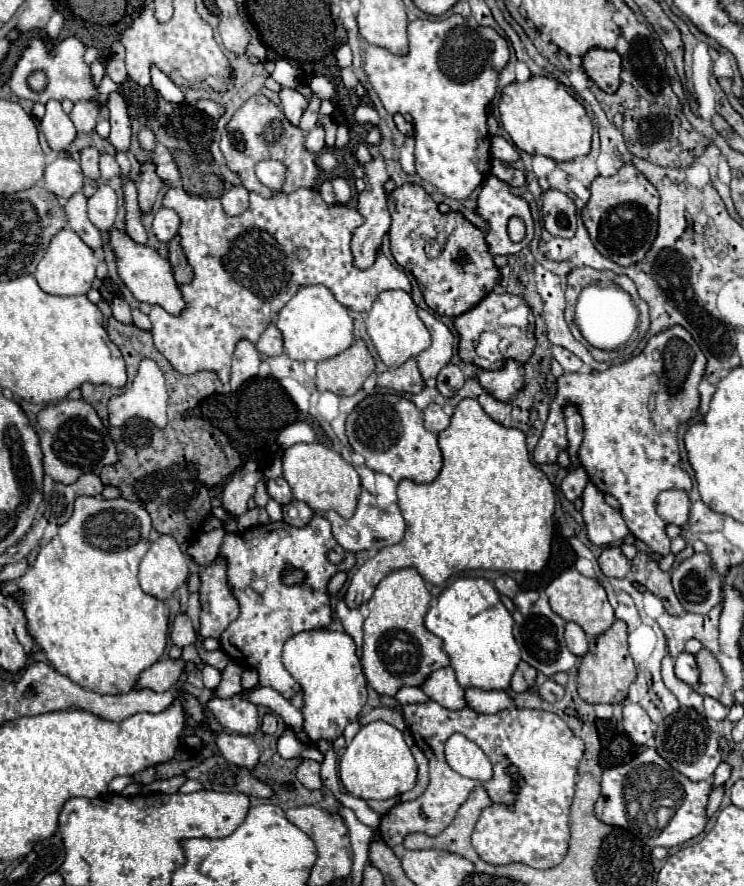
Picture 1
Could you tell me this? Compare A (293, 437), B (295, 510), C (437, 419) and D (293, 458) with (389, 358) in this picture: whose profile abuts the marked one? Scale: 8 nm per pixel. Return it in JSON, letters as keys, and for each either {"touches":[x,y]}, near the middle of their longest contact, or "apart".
{"A":"apart","B":"apart","C":"apart","D":"apart"}

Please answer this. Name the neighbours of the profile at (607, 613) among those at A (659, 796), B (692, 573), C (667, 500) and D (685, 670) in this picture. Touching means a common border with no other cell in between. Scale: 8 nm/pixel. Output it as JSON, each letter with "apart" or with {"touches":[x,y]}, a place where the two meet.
{"A":"apart","B":"apart","C":"apart","D":"apart"}

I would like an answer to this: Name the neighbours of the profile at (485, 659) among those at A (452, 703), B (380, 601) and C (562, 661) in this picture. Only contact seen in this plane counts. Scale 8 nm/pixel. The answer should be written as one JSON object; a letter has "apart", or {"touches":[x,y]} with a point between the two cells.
{"A":{"touches":[455,677]},"B":{"touches":[437,637]},"C":{"touches":[514,637]}}

